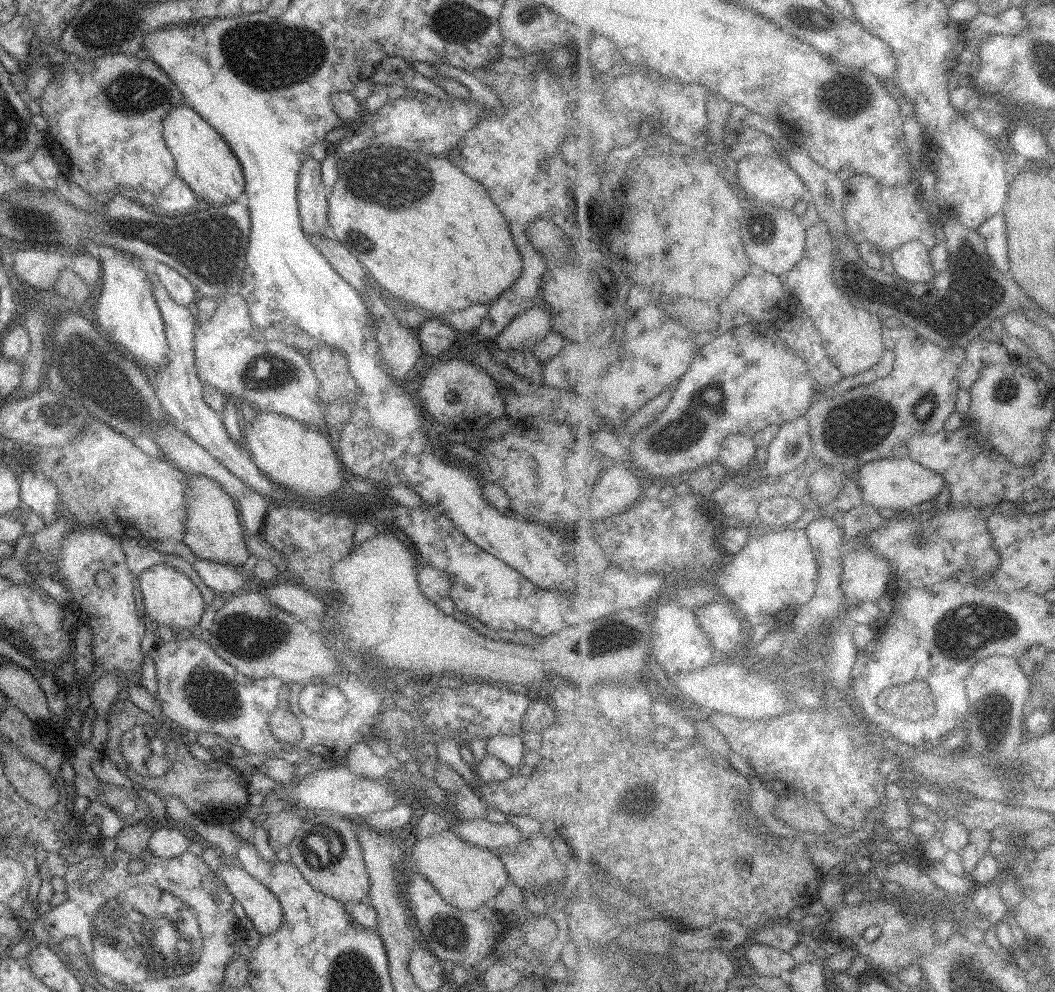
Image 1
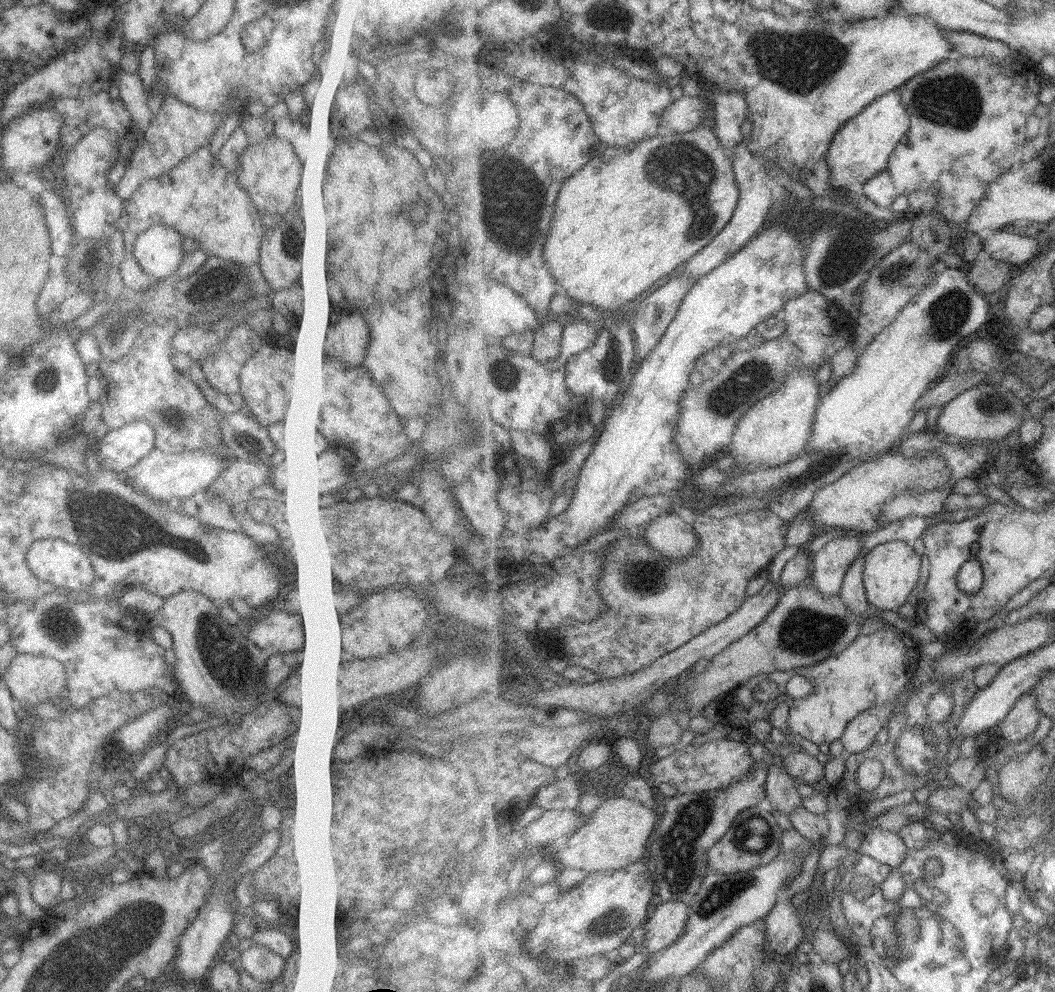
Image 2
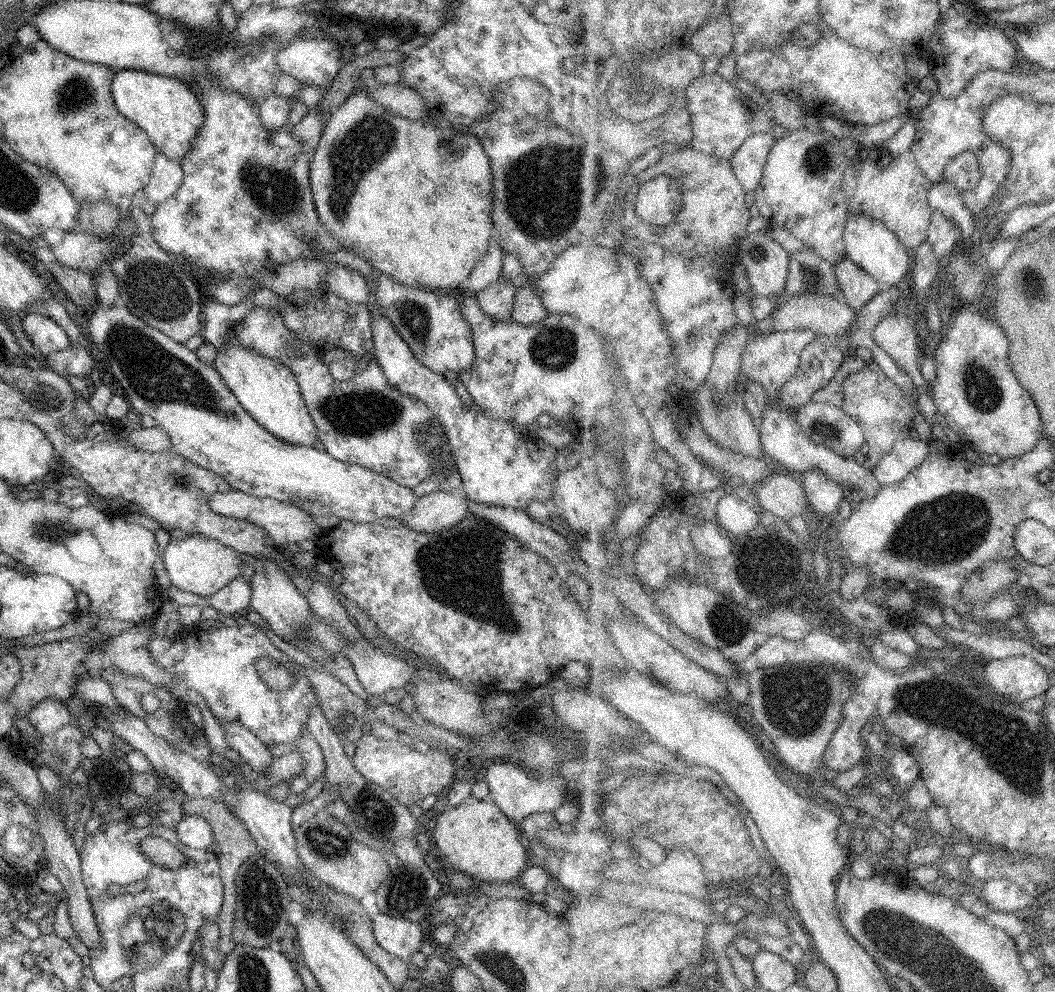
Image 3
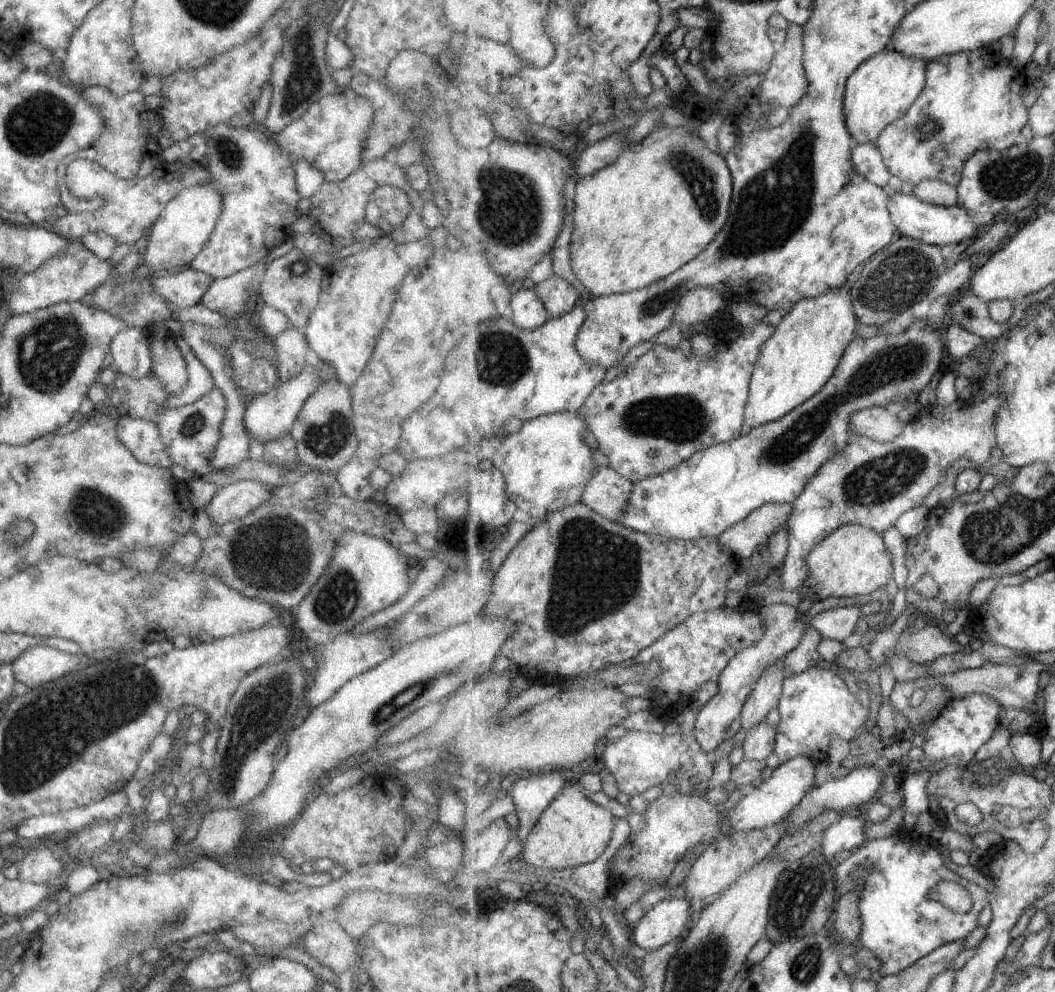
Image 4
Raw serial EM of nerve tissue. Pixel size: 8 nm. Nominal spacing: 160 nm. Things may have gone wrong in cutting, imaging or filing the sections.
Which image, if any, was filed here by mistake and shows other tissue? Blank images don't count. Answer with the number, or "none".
none

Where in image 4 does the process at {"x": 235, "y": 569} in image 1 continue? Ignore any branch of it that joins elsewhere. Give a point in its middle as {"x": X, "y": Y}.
{"x": 839, "y": 623}

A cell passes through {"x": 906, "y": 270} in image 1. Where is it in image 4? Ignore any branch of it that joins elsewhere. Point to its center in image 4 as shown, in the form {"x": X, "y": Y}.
{"x": 183, "y": 228}

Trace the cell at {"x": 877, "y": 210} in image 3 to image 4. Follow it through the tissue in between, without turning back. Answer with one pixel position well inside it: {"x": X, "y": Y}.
{"x": 130, "y": 206}

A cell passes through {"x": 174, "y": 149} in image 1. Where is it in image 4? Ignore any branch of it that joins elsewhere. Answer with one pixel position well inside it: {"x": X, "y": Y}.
{"x": 886, "y": 87}

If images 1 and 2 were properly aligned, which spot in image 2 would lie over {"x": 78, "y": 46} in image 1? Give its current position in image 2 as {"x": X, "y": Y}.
{"x": 983, "y": 54}

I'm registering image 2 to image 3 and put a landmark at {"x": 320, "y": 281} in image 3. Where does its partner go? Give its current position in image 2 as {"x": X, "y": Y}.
{"x": 722, "y": 277}

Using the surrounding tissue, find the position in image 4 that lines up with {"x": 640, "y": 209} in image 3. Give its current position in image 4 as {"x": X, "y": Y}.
{"x": 419, "y": 220}

